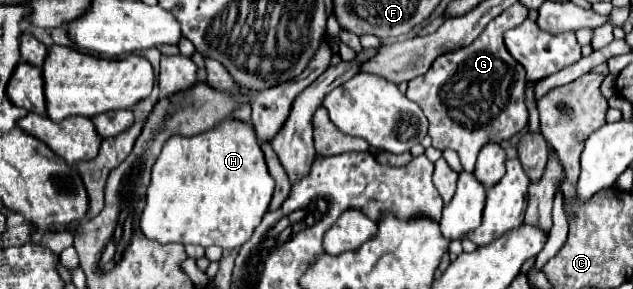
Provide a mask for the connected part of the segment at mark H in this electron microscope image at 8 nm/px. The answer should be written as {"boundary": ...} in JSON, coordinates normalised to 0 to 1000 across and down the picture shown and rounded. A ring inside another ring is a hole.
{"boundary":[[[357,408],[341,443],[313,471],[272,471],[250,554],[240,574],[240,616],[231,671],[231,720],[221,754],[221,796],[231,824],[250,830],[253,844],[310,844],[319,858],[376,858],[382,851],[411,775],[417,734],[427,713],[433,664],[433,623],[423,602],[417,533],[401,471],[401,450],[376,415]]]}

